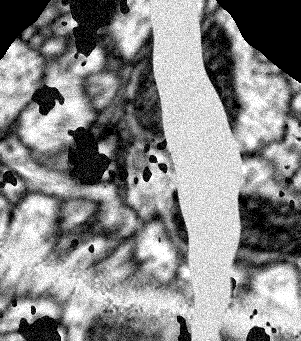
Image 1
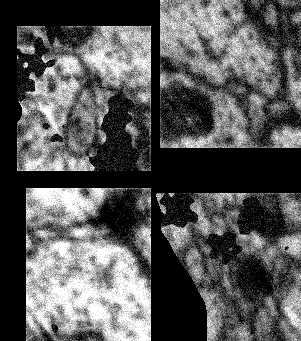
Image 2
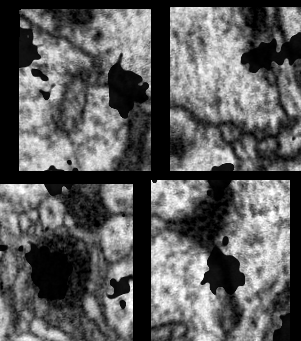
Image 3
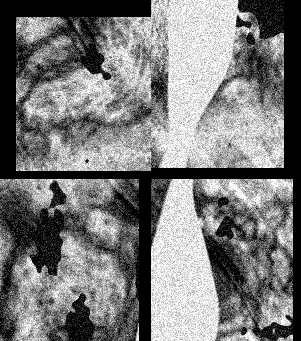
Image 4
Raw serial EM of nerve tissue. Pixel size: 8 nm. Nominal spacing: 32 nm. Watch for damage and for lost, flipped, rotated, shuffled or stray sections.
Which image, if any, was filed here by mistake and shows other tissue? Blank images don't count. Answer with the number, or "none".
1

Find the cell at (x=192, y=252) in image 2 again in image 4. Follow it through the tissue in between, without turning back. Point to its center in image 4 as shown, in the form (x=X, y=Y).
(x=280, y=264)

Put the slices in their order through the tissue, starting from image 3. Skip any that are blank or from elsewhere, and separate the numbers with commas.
3, 4, 2

